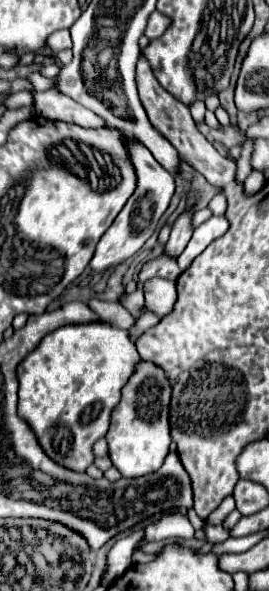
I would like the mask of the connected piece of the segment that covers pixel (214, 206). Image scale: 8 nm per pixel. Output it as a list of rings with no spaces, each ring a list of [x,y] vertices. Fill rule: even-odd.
[[[222,193],[215,195],[208,204],[213,215],[224,215],[227,209],[227,201]]]

